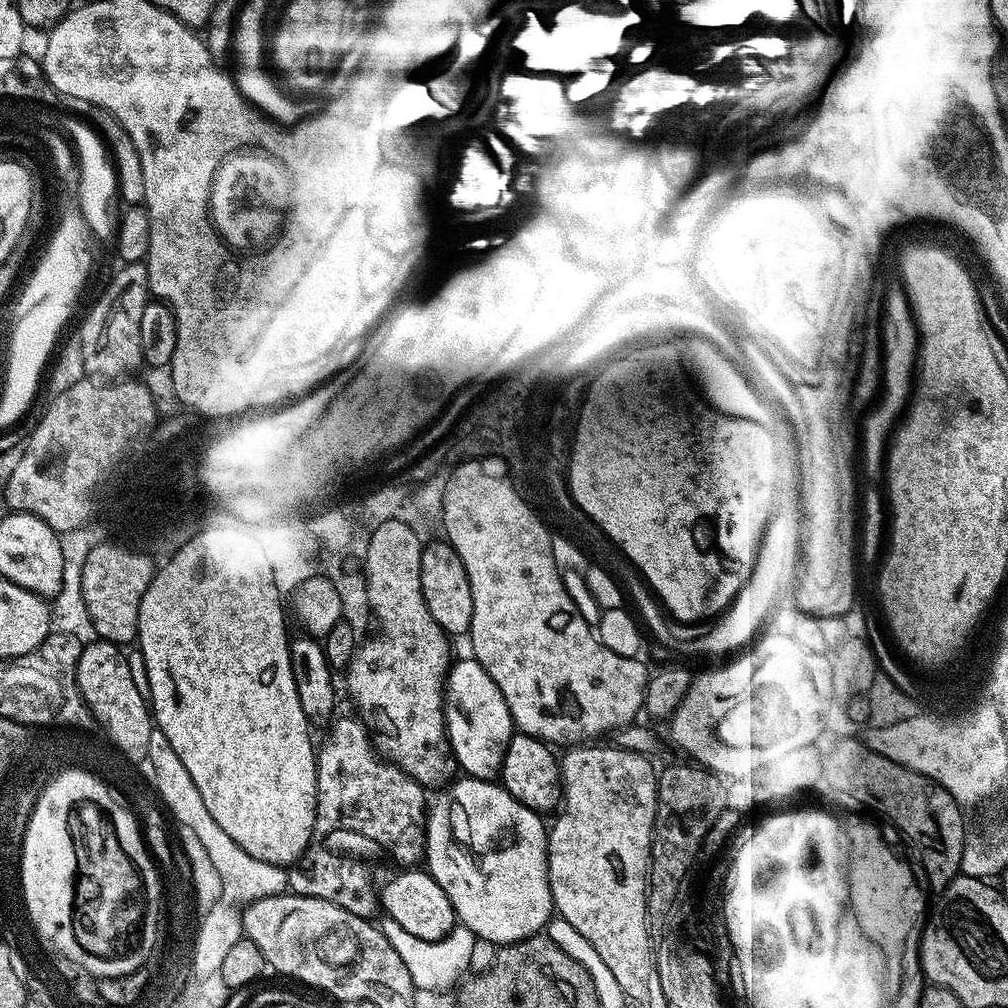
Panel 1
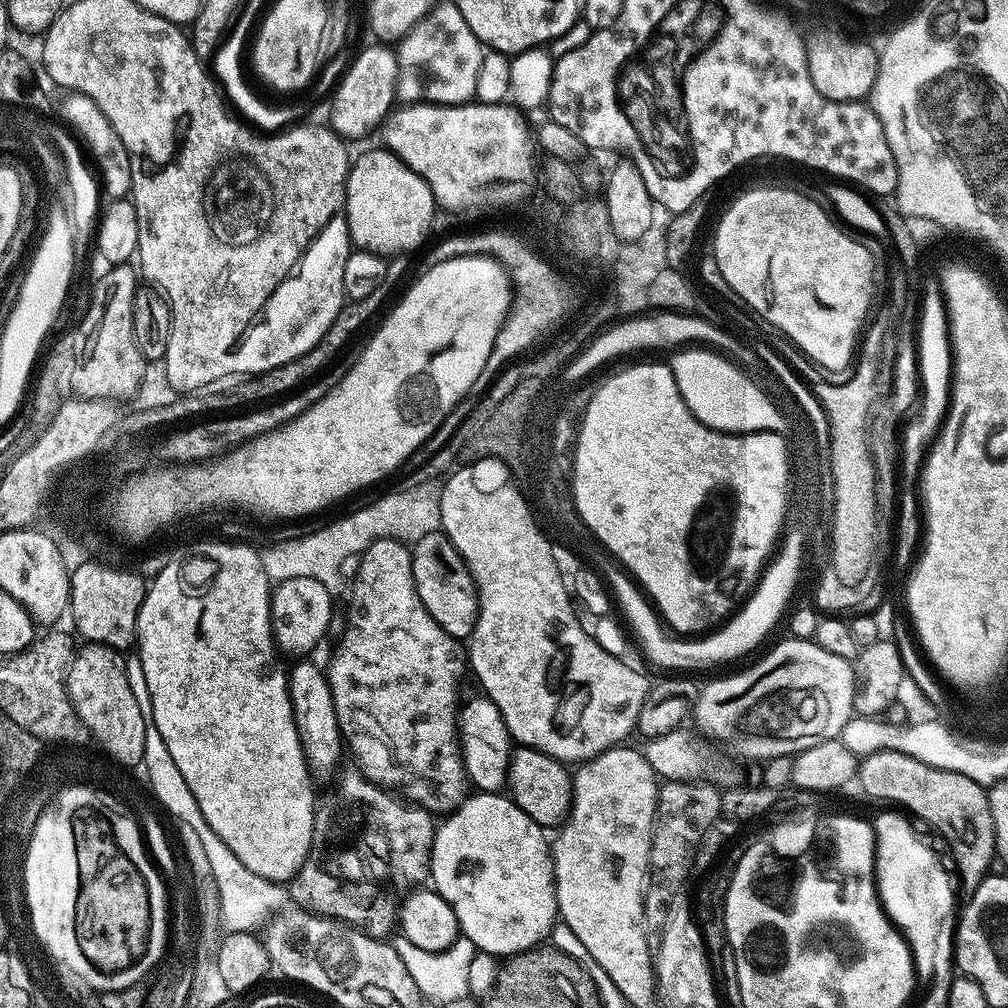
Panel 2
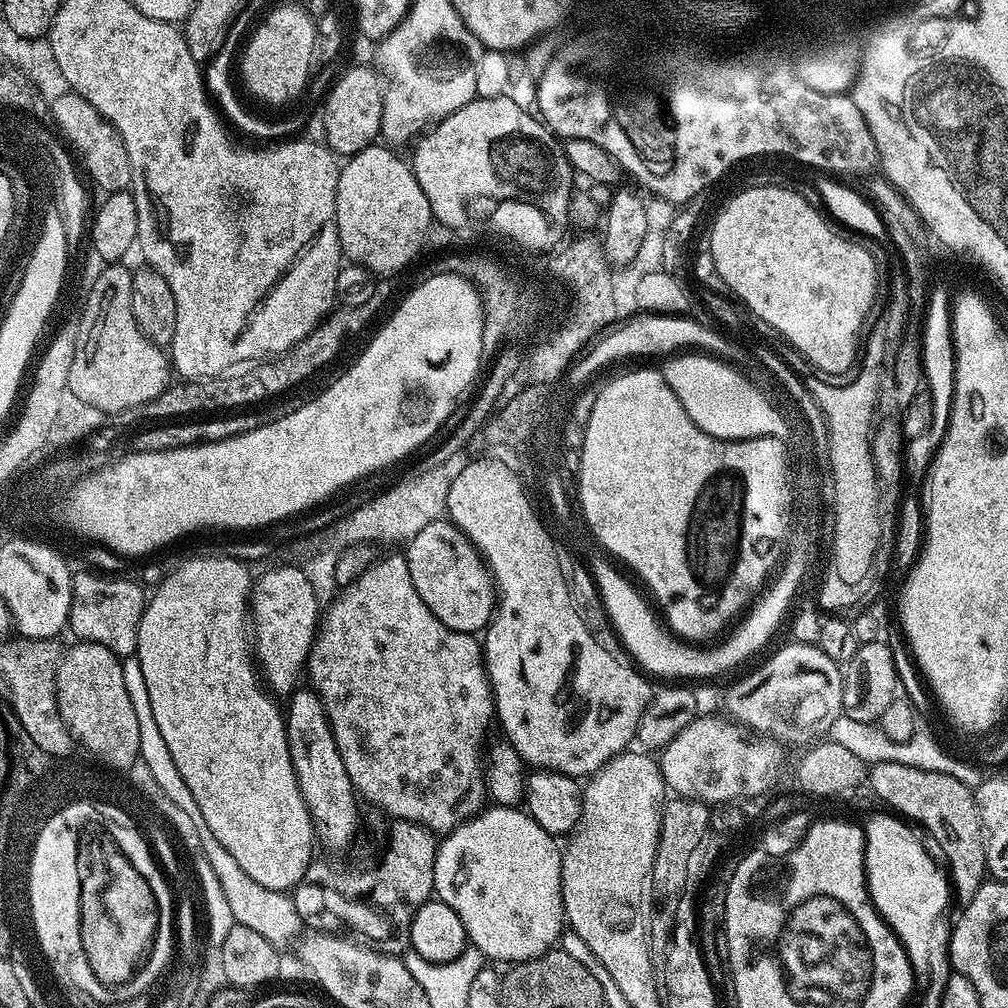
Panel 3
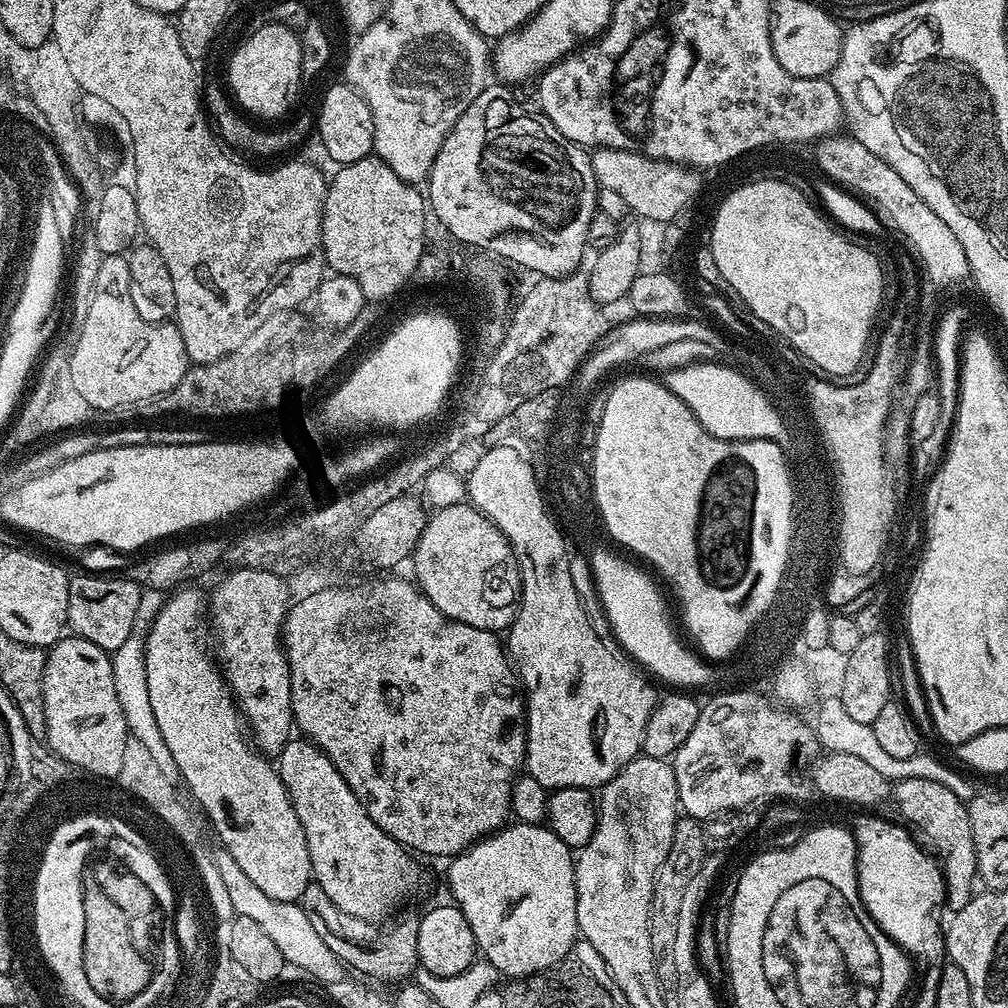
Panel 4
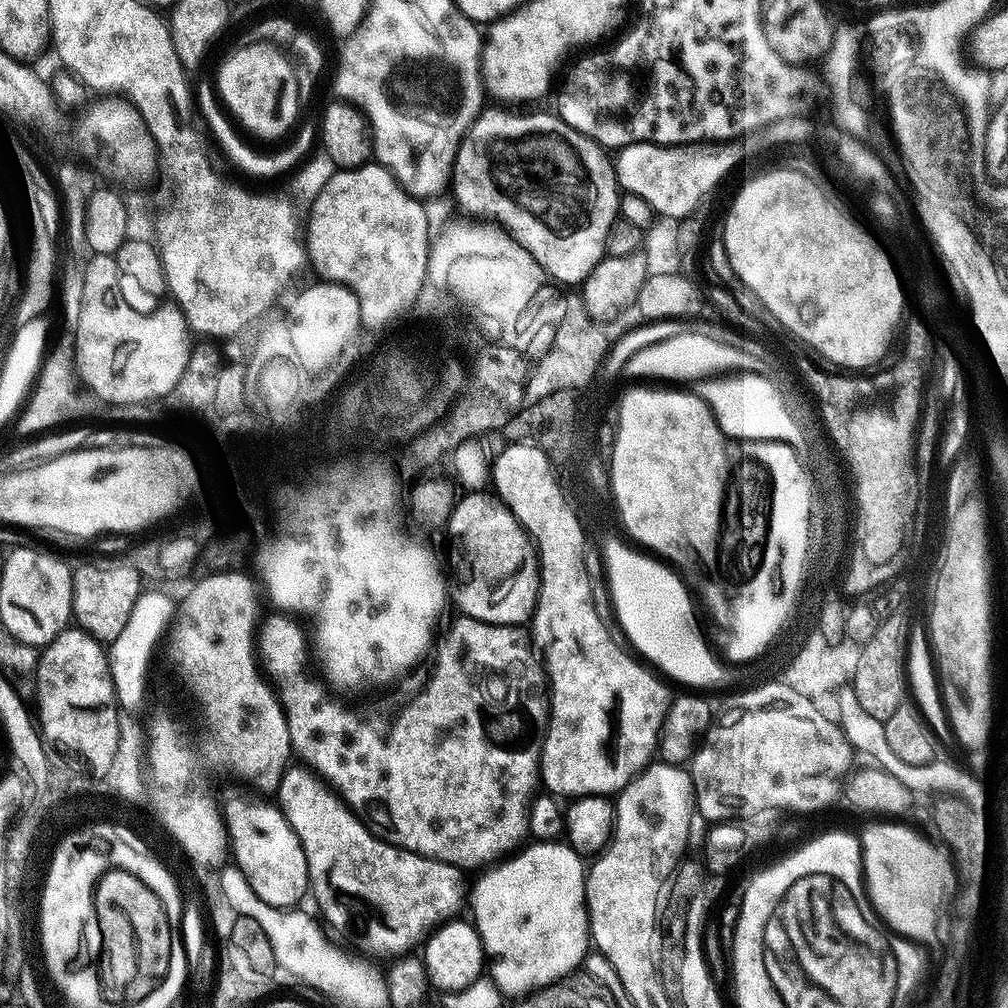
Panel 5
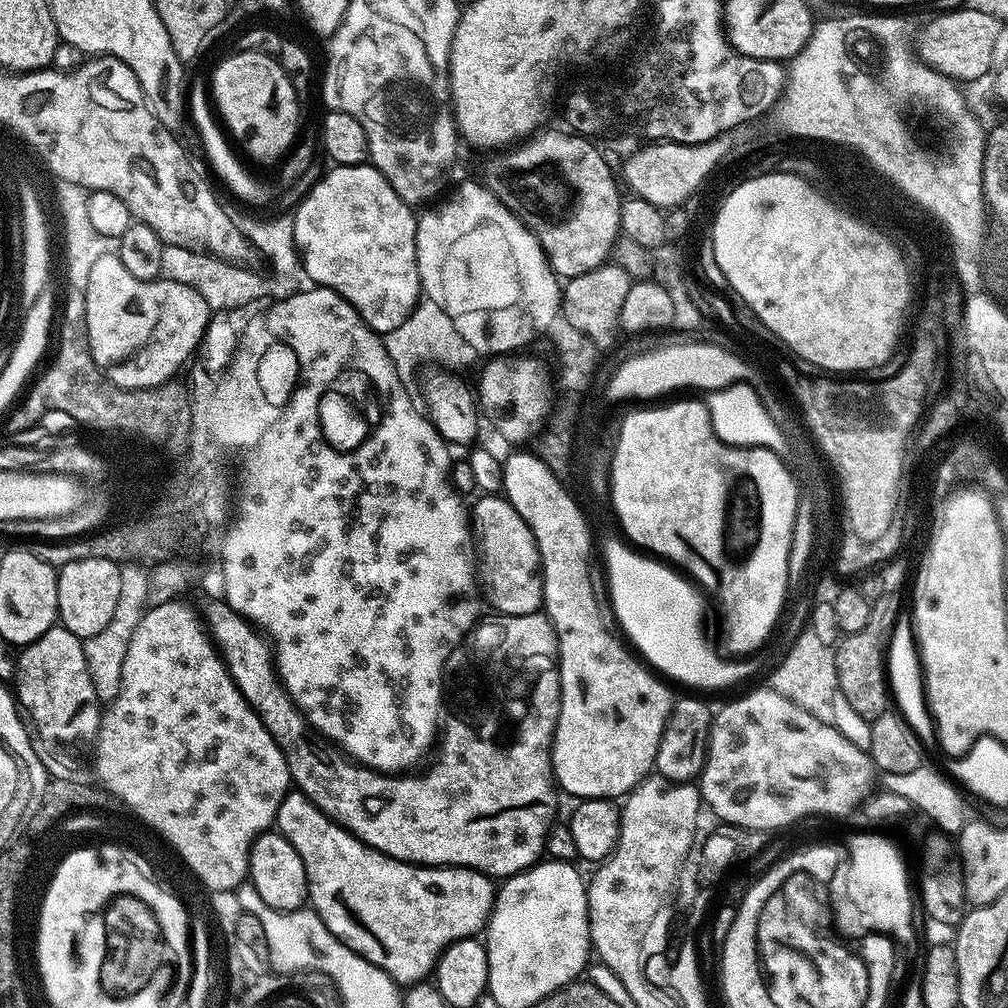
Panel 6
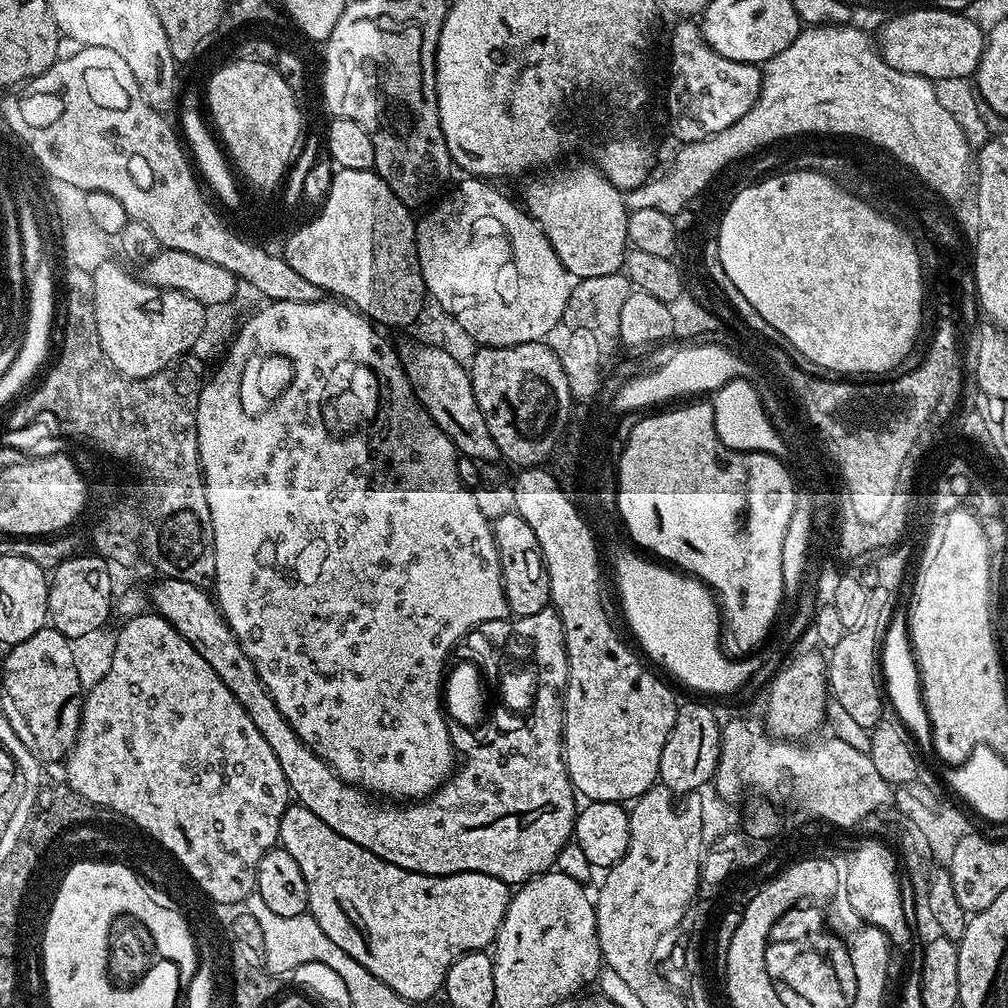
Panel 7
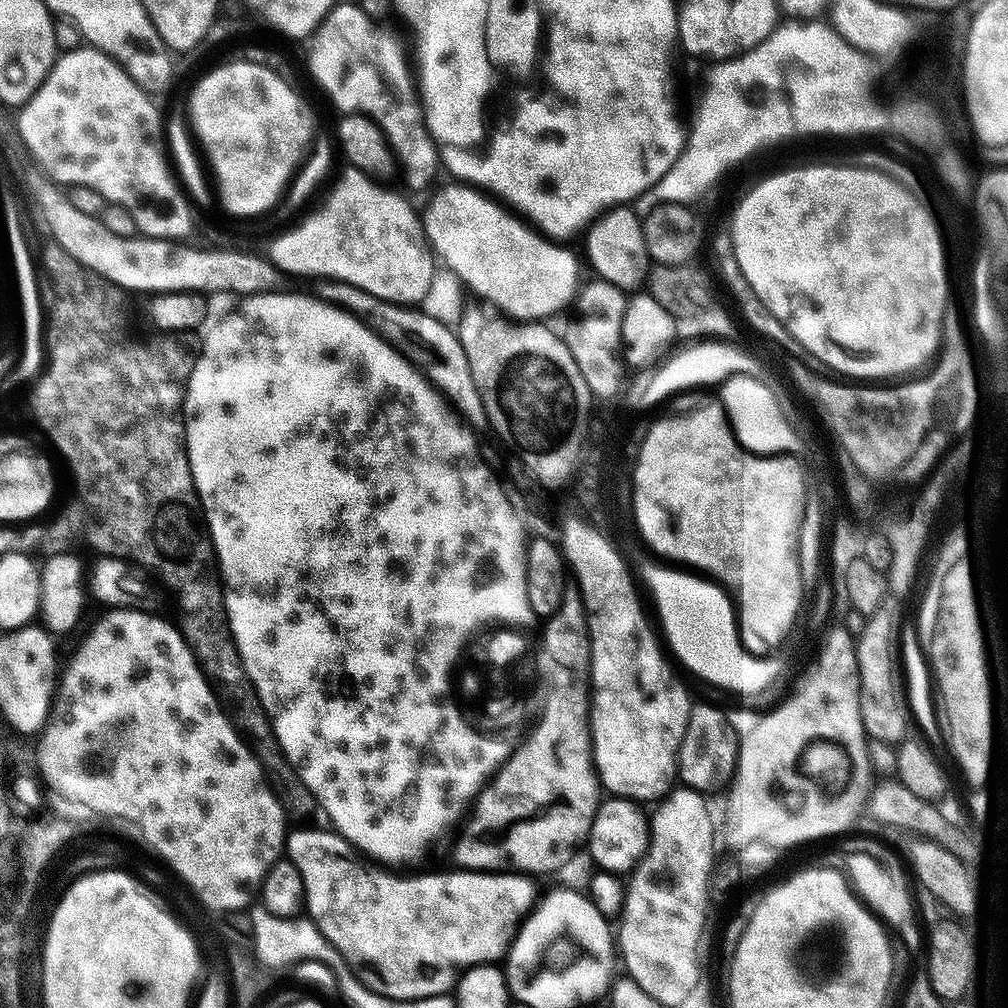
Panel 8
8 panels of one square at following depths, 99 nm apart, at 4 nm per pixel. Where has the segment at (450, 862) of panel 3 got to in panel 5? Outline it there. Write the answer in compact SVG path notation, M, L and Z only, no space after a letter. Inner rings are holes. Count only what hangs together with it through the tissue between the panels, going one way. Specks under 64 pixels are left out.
M566 842L529 843L523 850L477 875L480 877L476 885L470 888L471 919L480 935L484 955L490 961L492 981L505 997L523 998L563 976L573 975L583 965L590 951L588 908L584 904L585 875L585 861Z

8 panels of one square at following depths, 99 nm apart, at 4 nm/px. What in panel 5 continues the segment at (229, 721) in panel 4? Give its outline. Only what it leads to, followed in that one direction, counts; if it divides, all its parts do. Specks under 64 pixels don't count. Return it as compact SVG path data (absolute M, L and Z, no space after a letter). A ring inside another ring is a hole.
M236 800L229 808L227 805L225 823L228 825L231 859L235 867L246 874L250 890L254 890L262 902L270 902L270 906L297 907L301 903L299 900L310 892L306 854L298 834L294 834L279 807L272 802L255 804L252 800Z

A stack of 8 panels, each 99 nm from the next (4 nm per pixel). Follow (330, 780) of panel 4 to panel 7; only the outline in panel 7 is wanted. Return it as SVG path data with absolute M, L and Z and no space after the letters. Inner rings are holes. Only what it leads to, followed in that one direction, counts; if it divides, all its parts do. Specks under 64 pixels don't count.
M299 802L289 803L288 808L282 814L278 844L279 847L288 851L290 858L294 858L294 862L298 862L298 870L302 870L302 878L306 878L308 912L318 922L318 926L322 926L322 930L326 930L326 938L330 938L330 942L334 942L334 946L346 950L346 954L350 954L350 958L354 958L359 964L366 966L366 970L370 970L370 974L374 974L374 978L386 982L386 986L390 986L390 990L394 990L394 994L413 1002L428 1000L435 992L439 993L443 989L444 976L448 972L448 967L462 954L487 949L495 941L508 909L510 885L506 882L481 872L455 872L449 876L432 876L429 872L418 874L410 870L402 870L402 866L394 866L382 858L378 858L370 850L350 842L350 838L342 838L342 834L330 830L330 826L326 826L326 822L322 822L322 818L310 814L310 810L303 808Z

